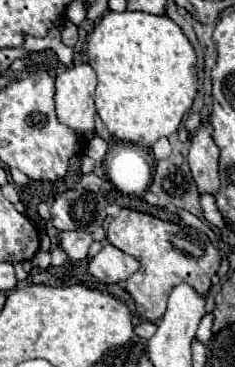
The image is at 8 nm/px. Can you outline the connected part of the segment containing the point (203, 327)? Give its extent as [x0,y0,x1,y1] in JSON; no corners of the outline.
[198,314,214,344]

